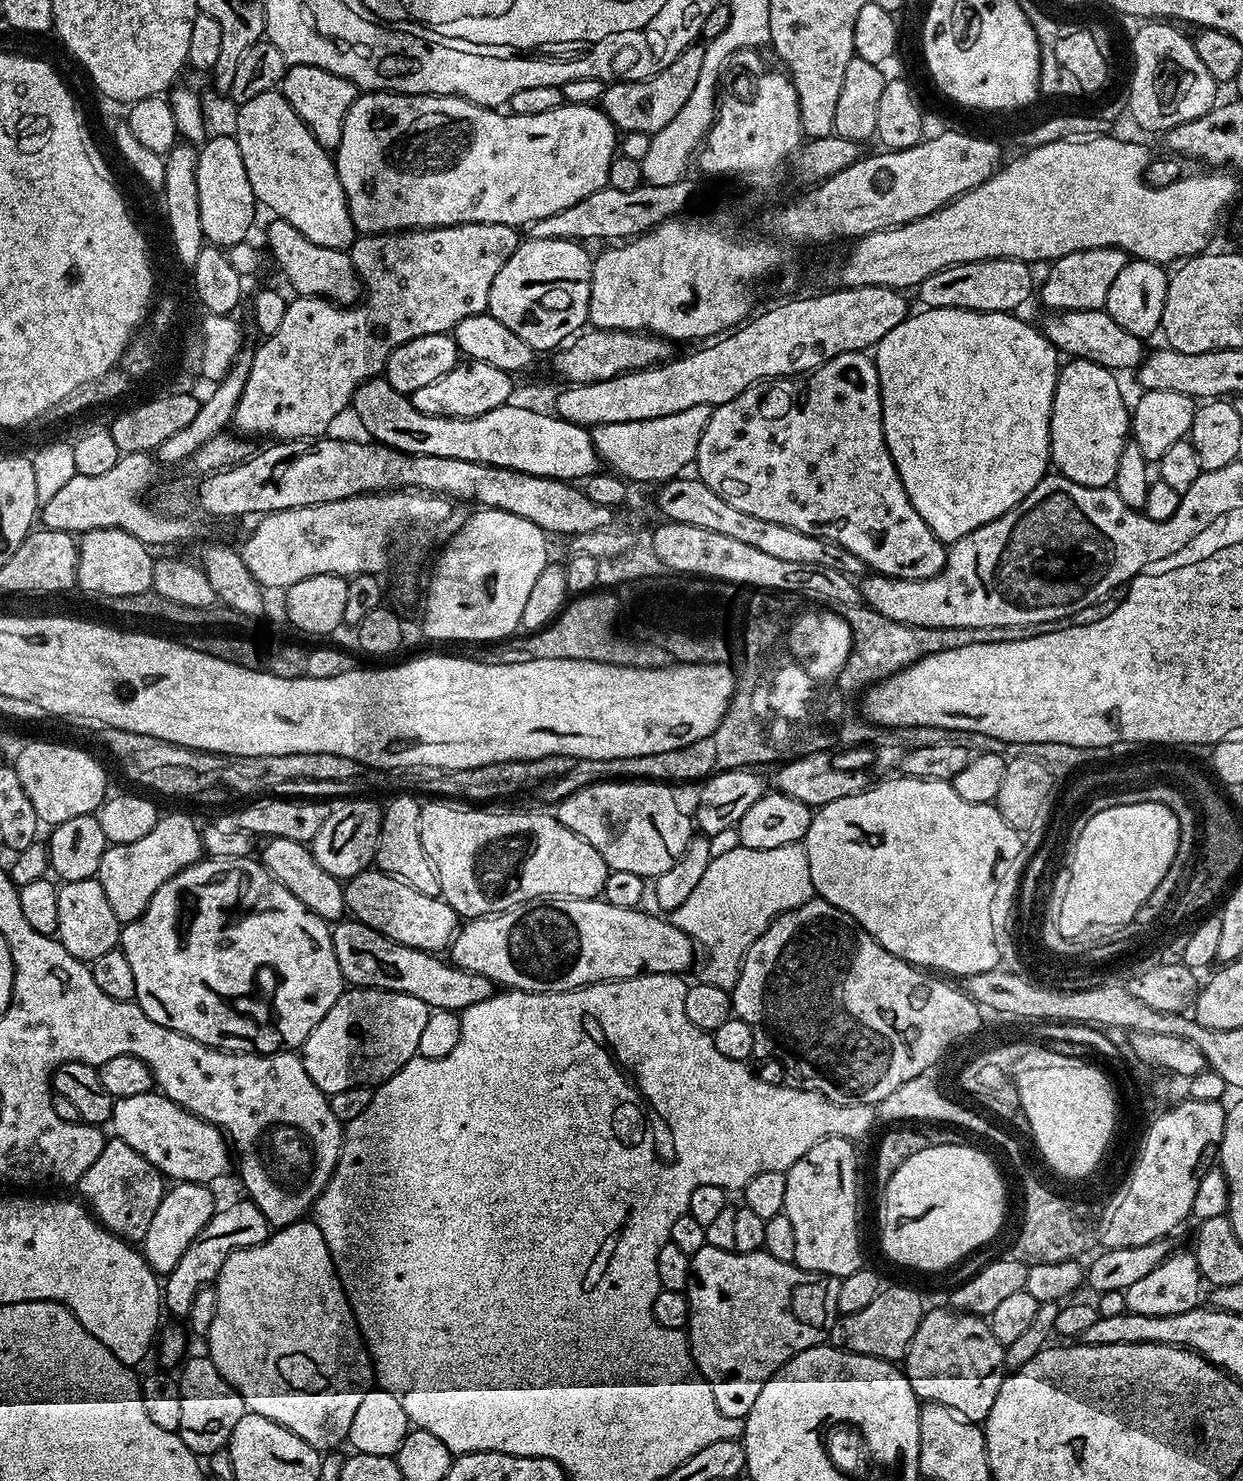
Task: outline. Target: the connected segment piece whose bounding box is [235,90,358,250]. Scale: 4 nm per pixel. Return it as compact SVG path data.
M283 91L258 94L258 98L250 98L250 102L239 105L235 137L238 150L242 150L242 166L246 166L246 178L250 178L250 190L254 190L257 201L263 207L265 204L272 211L273 217L290 222L294 230L310 238L310 242L318 242L318 246L351 249L352 241L358 233L350 218L346 194L336 173L333 157L316 141L314 134L310 134Z

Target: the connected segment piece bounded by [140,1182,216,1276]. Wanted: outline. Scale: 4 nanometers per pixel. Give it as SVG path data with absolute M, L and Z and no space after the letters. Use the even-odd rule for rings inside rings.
M180 1182L165 1193L140 1244L144 1260L158 1276L167 1276L174 1270L174 1266L178 1264L182 1254L190 1246L190 1242L203 1230L204 1227L200 1224L200 1219L202 1219L200 1214L208 1212L210 1217L213 1216L216 1204L210 1191L212 1190L207 1185Z

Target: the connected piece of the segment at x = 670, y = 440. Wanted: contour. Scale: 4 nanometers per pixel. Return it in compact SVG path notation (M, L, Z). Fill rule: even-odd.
M710 404L690 406L690 410L653 420L597 424L590 432L593 446L601 461L611 471L623 476L625 481L665 482L679 477L685 471L683 468L695 461L698 442L702 438L702 430L706 430L706 422L710 422L712 410L713 405Z

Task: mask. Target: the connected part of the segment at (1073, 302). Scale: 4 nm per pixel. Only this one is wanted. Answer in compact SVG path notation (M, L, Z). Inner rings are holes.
M1091 248L1078 250L1074 254L1066 254L1062 258L1051 261L1048 277L1044 285L1039 285L1038 300L1045 304L1045 309L1054 312L1070 310L1101 310L1106 302L1106 294L1110 294L1110 282L1118 278L1122 266L1128 264L1130 257L1121 248Z

